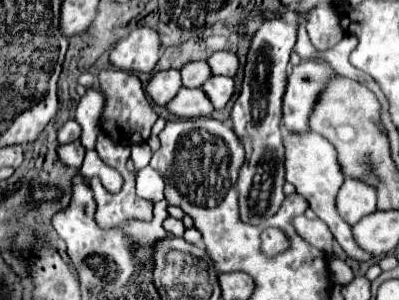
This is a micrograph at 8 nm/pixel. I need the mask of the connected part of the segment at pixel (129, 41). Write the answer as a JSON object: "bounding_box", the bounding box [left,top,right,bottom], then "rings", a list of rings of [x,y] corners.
{"bounding_box":[111,29,161,75],"rings":[[[133,29],[111,51],[111,65],[127,73],[151,75],[161,57],[161,39],[155,29]]]}

